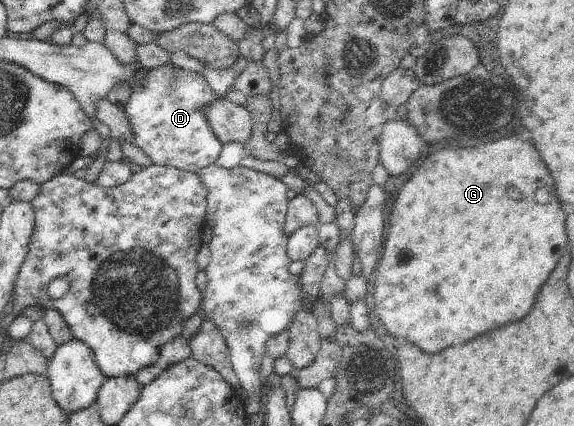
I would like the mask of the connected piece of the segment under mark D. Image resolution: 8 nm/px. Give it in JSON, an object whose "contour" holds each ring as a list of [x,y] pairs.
{"contour":[[[171,61],[150,69],[139,85],[134,85],[132,93],[124,104],[118,104],[124,109],[131,126],[131,143],[138,146],[154,165],[169,166],[193,173],[199,173],[204,167],[216,162],[223,144],[214,134],[209,120],[207,119],[207,108],[218,96],[206,83],[206,78],[198,72],[185,70],[174,66]]]}

